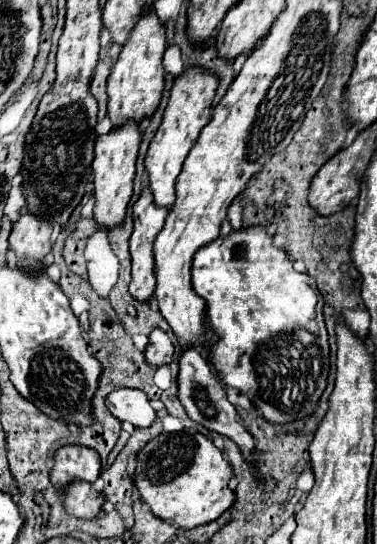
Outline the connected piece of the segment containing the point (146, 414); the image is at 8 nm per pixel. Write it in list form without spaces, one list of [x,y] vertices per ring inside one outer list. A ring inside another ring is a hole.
[[[118,389],[110,393],[106,407],[118,421],[128,421],[134,427],[150,427],[156,419],[148,397],[138,389]]]

